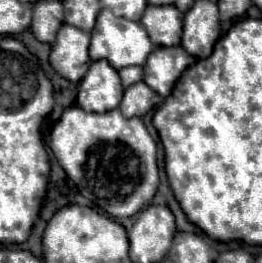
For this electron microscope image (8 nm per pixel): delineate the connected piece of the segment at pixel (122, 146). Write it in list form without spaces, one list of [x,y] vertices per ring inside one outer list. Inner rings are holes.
[[[80,106],[66,108],[62,118],[52,128],[50,150],[54,152],[58,164],[64,168],[68,178],[78,186],[78,192],[114,218],[134,216],[142,206],[146,206],[154,198],[158,190],[160,184],[158,158],[156,158],[158,146],[140,118],[124,118],[118,108],[104,114],[90,114],[84,112]]]

